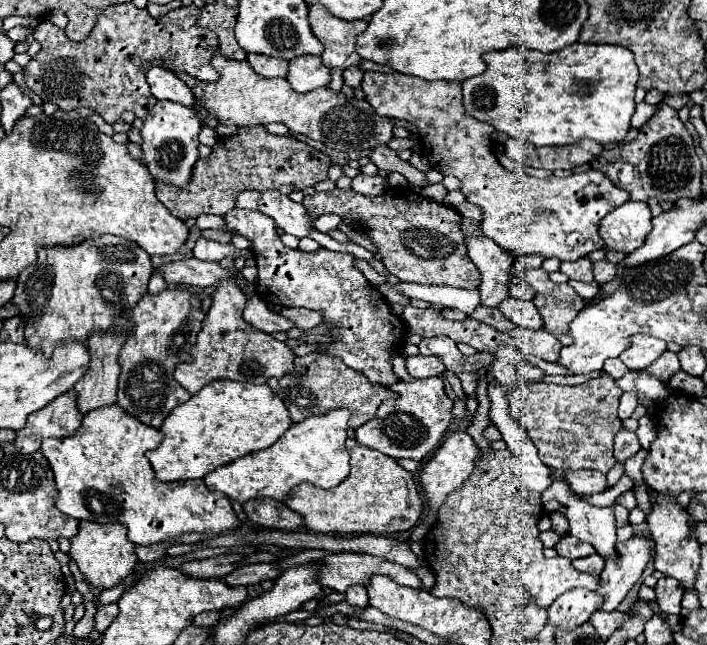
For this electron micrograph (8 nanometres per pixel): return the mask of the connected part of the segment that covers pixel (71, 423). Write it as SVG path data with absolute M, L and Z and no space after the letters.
M69 389L67 393L59 395L53 403L35 411L27 417L27 425L17 431L17 437L11 447L15 453L33 453L41 449L43 439L49 437L67 437L81 427L83 415L77 411L77 391Z

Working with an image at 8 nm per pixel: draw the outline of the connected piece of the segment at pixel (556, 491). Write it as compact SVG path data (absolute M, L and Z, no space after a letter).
M553 479L551 487L545 489L541 493L541 501L543 501L543 509L547 513L551 511L559 511L569 519L569 533L585 543L591 543L599 555L603 557L611 557L617 559L619 551L617 551L617 537L615 537L615 515L613 515L613 507L591 507L585 501L579 499L579 495L575 495L561 479Z

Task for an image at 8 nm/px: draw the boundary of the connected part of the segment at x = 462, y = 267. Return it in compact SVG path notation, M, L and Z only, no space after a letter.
M333 189L303 199L307 215L313 219L335 213L341 219L357 223L375 243L383 265L399 281L423 285L451 285L473 289L481 283L475 263L467 257L465 235L461 233L461 215L453 207L429 201L413 189L387 189L385 195L359 195L353 189Z

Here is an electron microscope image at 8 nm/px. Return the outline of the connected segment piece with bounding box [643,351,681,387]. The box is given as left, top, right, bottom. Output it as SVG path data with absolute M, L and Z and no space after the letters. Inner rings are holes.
M665 351L659 359L653 361L653 365L649 365L643 373L651 375L651 377L657 377L665 387L669 387L669 379L673 377L673 373L677 373L681 367L679 367L679 359L675 353L671 351Z

